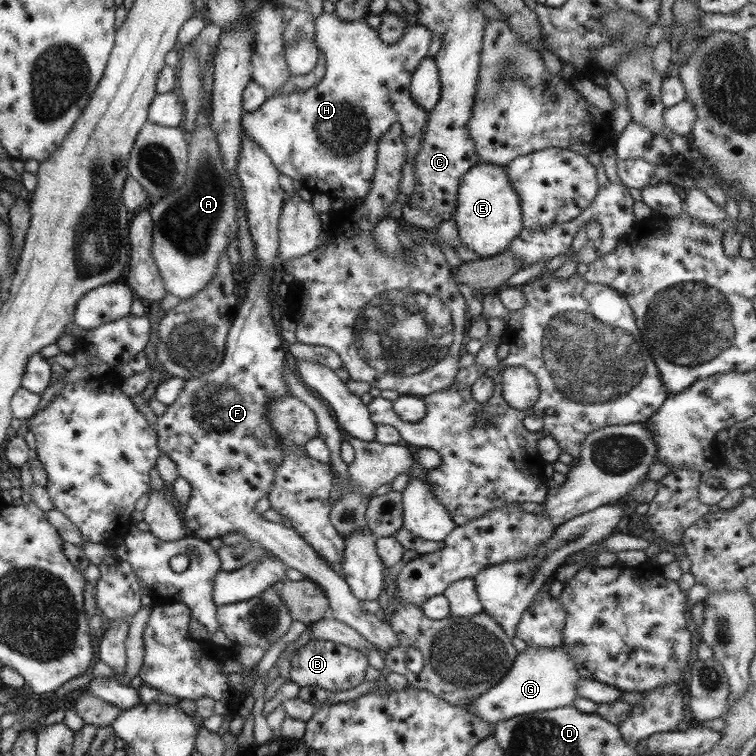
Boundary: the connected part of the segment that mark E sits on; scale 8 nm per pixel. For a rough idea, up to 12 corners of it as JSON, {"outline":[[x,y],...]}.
{"outline":[[478,162],[459,180],[451,219],[479,258],[522,231],[502,166]]}

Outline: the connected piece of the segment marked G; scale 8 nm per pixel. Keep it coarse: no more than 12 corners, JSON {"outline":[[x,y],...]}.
{"outline":[[564,644],[519,645],[508,673],[469,705],[491,725],[572,704]]}

